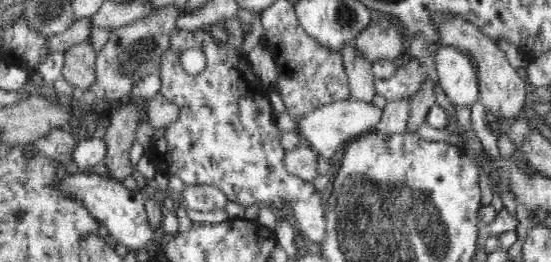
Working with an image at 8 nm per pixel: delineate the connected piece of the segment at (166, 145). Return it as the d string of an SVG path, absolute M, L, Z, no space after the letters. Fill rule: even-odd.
M233 17L232 19L227 19L224 22L224 29L226 30L228 36L228 43L224 45L219 45L219 43L215 43L215 40L207 31L186 31L183 29L175 28L173 32L170 34L170 48L167 52L163 53L162 60L158 66L159 78L161 78L161 87L160 87L160 95L168 98L173 104L176 104L180 108L179 118L169 124L167 128L163 128L161 130L155 130L153 135L153 145L152 151L147 151L146 153L149 155L151 161L153 161L153 165L155 165L155 169L161 173L165 173L169 176L177 176L177 178L181 179L185 185L212 185L216 188L219 188L226 196L229 201L237 203L243 207L249 207L252 205L264 204L268 206L277 207L279 210L284 206L284 203L289 206L290 210L293 210L296 216L296 227L299 229L300 234L307 240L309 244L314 246L321 246L323 242L325 242L325 238L327 236L327 220L324 212L324 205L322 202L322 192L319 193L315 190L315 186L308 181L302 180L298 178L295 174L290 174L285 167L285 155L286 151L281 147L281 135L283 132L277 127L277 122L275 121L275 114L273 113L273 107L271 107L271 103L269 102L269 94L270 89L265 86L261 79L259 79L259 75L257 75L257 71L255 71L254 64L247 57L243 51L241 51L241 44L243 44L243 40L245 40L245 36L247 34L248 28L245 24L240 20L240 18ZM188 48L199 48L199 50L203 51L203 54L206 56L206 68L204 71L199 72L196 75L190 75L183 69L183 65L181 65L181 61L179 57L184 50Z

